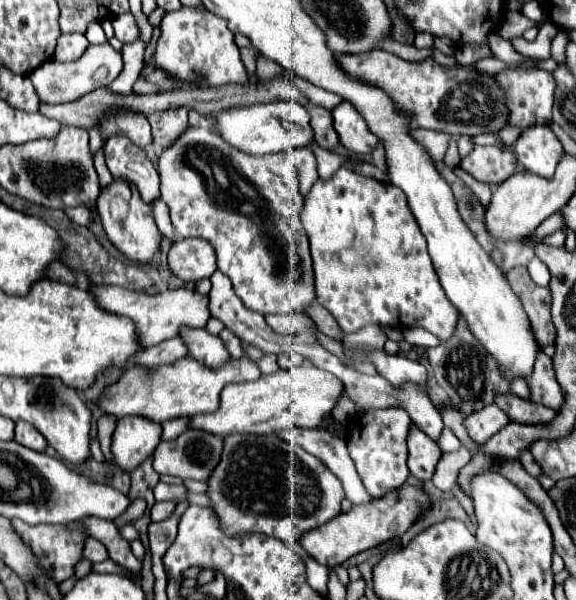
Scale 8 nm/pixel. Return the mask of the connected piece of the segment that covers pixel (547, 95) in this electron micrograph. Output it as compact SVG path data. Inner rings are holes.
M504 70L498 74L498 82L502 84L508 96L510 108L510 124L520 128L528 128L532 124L548 124L552 116L554 102L554 78L546 70Z

